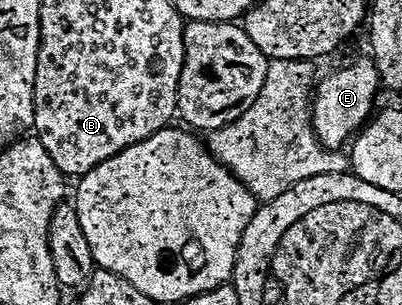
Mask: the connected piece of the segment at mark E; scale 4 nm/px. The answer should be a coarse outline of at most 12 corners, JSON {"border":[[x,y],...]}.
{"border":[[367,55],[319,77],[312,128],[333,150],[373,115],[381,88]]}

